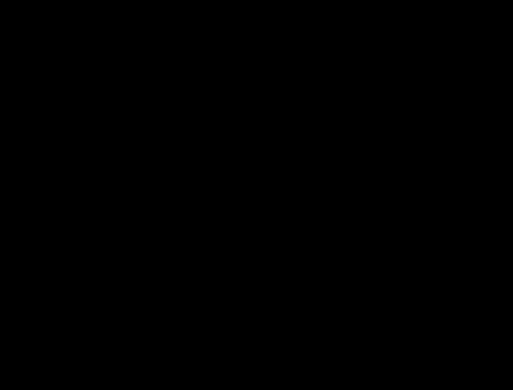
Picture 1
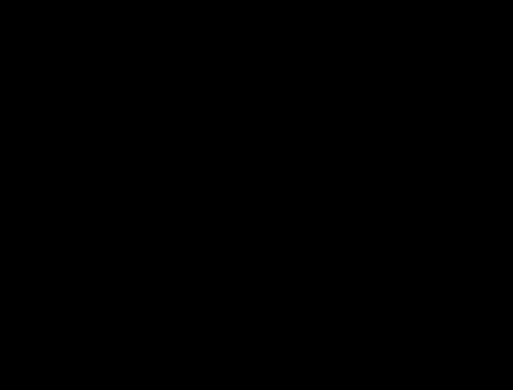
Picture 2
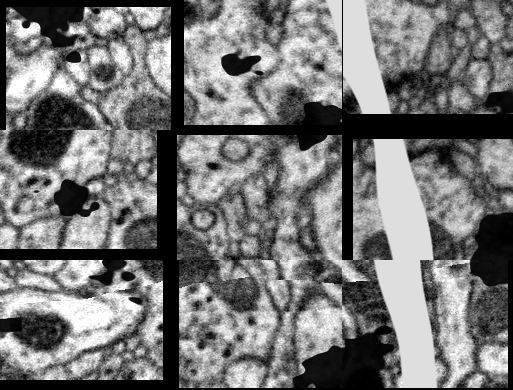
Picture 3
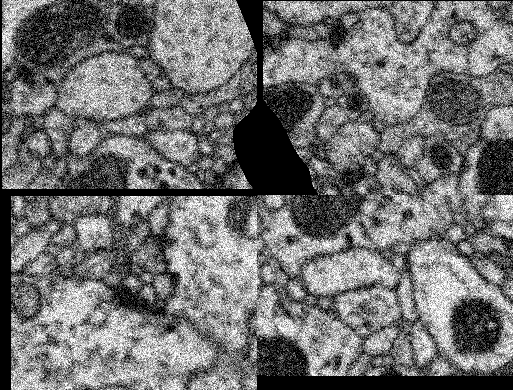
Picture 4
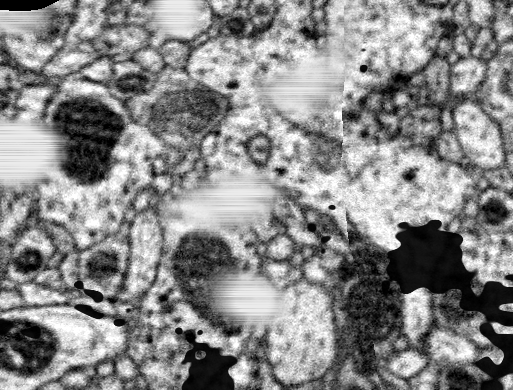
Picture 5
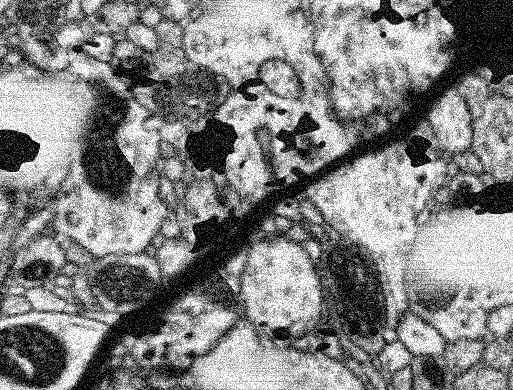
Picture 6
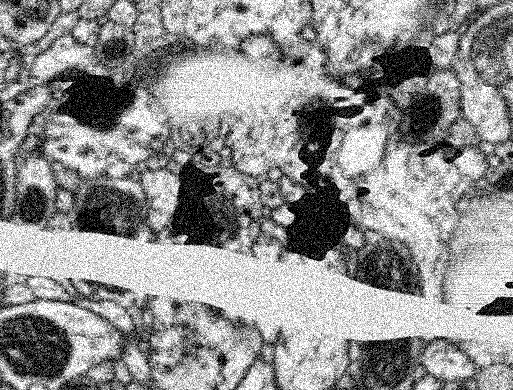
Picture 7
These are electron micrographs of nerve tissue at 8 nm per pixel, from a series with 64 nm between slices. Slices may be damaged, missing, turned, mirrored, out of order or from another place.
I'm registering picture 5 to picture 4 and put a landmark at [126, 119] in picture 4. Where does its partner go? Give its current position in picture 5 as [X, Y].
[267, 351]

